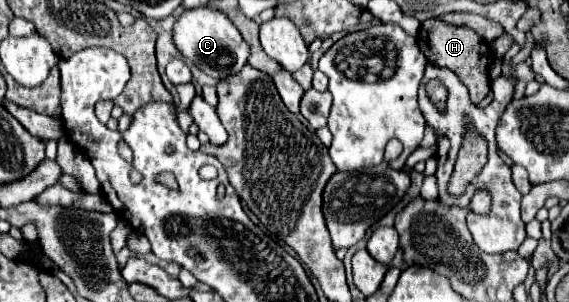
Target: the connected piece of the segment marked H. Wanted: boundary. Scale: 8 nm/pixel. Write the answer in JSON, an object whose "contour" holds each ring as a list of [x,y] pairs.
{"contour":[[[429,18],[421,24],[417,42],[429,62],[433,62],[435,66],[441,66],[441,68],[449,68],[461,78],[461,82],[467,86],[471,102],[475,106],[489,94],[491,88],[489,88],[487,68],[493,62],[493,52],[491,52],[489,44],[475,30],[465,28],[465,26],[449,26],[435,18]]]}

